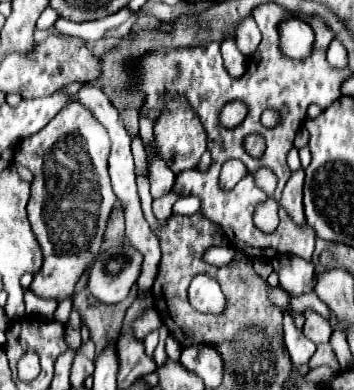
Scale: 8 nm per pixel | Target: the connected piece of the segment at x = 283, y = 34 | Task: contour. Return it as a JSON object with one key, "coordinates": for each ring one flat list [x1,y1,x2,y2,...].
{"coordinates":[[285,16,279,26,279,48,291,60,305,60,313,52,314,32,301,18]]}

